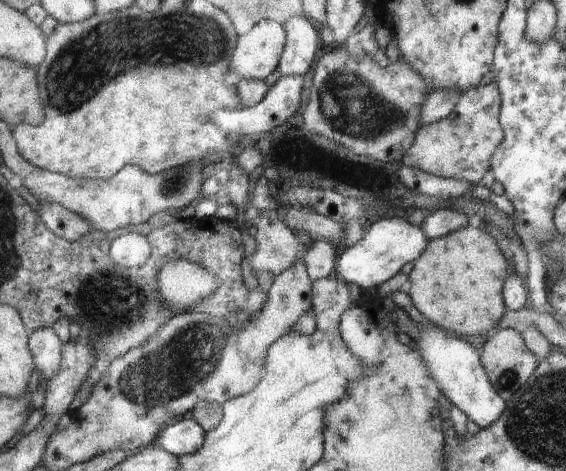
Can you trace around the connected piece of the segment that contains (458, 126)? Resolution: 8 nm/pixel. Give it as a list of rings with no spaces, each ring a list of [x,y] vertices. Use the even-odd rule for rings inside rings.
[[[496,81],[478,84],[464,91],[446,118],[420,126],[410,150],[400,163],[439,177],[466,181],[470,185],[478,184],[482,176],[491,170],[491,160],[506,134],[499,120],[501,112],[502,96]]]

